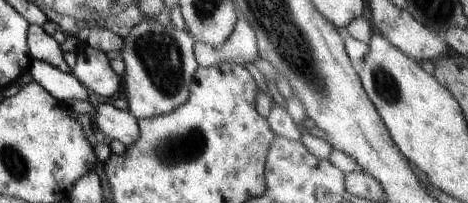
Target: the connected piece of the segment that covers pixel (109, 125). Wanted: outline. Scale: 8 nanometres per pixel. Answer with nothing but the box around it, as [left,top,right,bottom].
[93,104,140,147]

